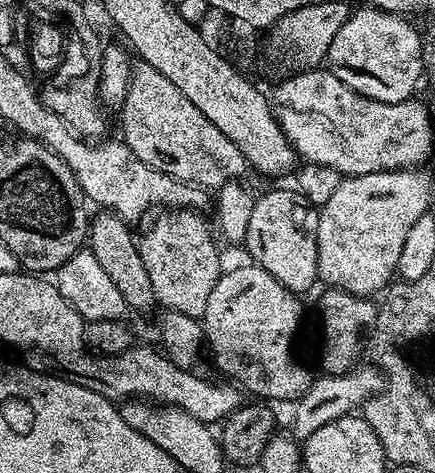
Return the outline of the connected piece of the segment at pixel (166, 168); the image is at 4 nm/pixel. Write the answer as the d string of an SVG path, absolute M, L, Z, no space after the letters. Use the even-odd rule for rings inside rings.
M137 60L131 70L125 105L119 109L121 132L125 145L155 170L184 184L216 190L229 180L241 178L247 172L239 146L227 138L207 117L187 99L187 94L175 86L175 82L163 78L155 66Z

